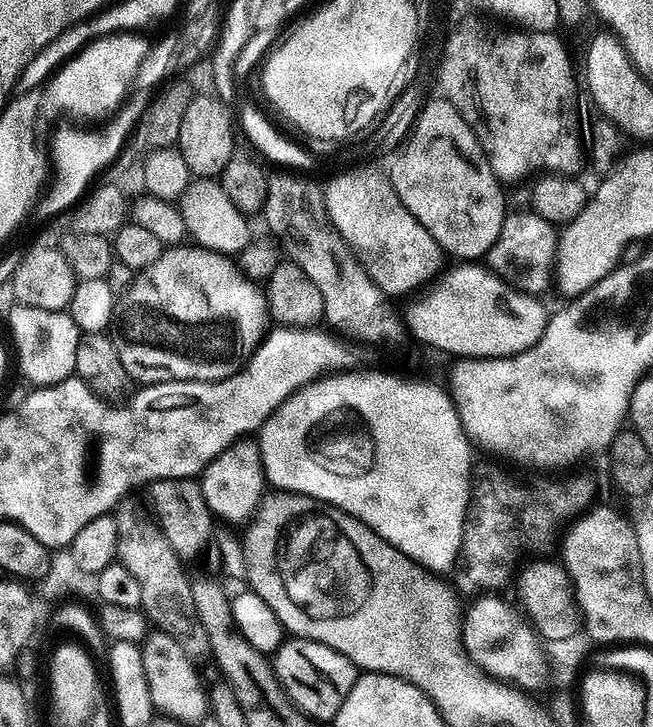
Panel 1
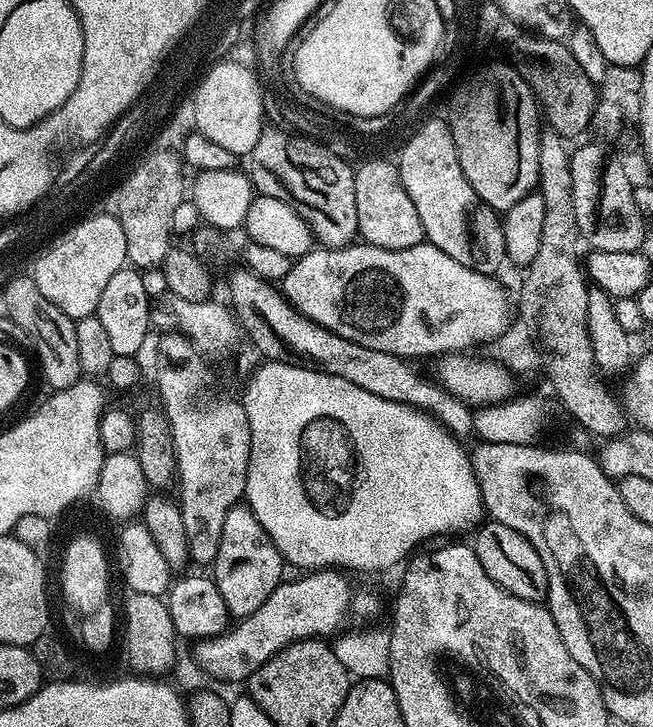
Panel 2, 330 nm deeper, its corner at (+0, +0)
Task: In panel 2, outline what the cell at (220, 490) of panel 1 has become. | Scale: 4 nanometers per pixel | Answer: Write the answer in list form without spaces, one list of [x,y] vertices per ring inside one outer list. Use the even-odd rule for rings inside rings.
[[[246,506],[232,508],[222,526],[222,538],[214,565],[214,579],[222,594],[222,602],[226,602],[229,617],[243,618],[261,608],[266,598],[270,598],[271,592],[285,579],[284,568],[284,557],[266,530],[262,530],[252,511]]]

